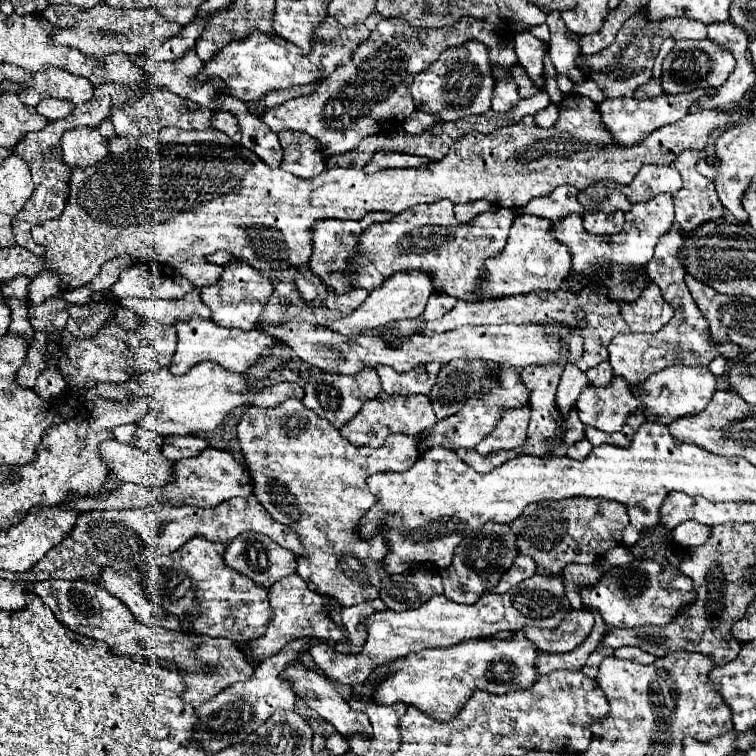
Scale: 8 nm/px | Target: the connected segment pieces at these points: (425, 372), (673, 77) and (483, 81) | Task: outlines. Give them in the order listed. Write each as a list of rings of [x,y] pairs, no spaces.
[[[428,362],[408,372],[396,372],[390,366],[378,366],[376,372],[380,376],[380,382],[386,394],[412,396],[412,394],[428,394],[442,366],[444,362]]]
[[[680,40],[676,42],[676,64],[674,60],[664,60],[664,72],[662,72],[662,86],[666,94],[684,94],[696,88],[710,88],[710,86],[722,86],[730,72],[734,70],[736,60],[730,54],[730,50],[722,48],[714,40]]]
[[[468,42],[466,46],[442,52],[442,58],[414,78],[410,94],[414,98],[416,110],[432,114],[438,122],[456,122],[466,116],[478,116],[490,110],[490,94],[494,88],[492,68],[488,64],[486,46],[478,42]]]

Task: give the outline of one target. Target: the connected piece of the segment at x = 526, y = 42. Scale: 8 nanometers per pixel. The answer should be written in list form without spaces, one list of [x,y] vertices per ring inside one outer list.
[[[530,32],[516,34],[516,54],[520,66],[526,70],[528,78],[534,82],[536,88],[546,88],[546,74],[544,74],[544,56],[548,52],[548,44],[534,38]]]

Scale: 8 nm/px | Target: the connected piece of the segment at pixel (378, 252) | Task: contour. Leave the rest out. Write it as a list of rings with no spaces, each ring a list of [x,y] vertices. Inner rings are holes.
[[[450,200],[416,205],[394,216],[390,222],[378,224],[376,228],[370,228],[362,234],[360,252],[352,262],[352,286],[374,290],[396,272],[426,270],[428,274],[432,274],[434,284],[440,292],[458,300],[480,302],[474,292],[482,278],[484,264],[504,250],[500,238],[508,238],[512,222],[514,214],[510,214],[510,210],[506,208],[500,208],[498,212],[484,212],[472,224],[458,224],[454,204]],[[474,228],[482,228],[482,234],[478,234],[476,238]]]

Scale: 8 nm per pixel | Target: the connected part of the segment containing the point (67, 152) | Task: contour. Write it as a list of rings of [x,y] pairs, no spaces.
[[[74,128],[62,134],[62,160],[71,168],[94,166],[110,150],[108,142],[90,128]]]

